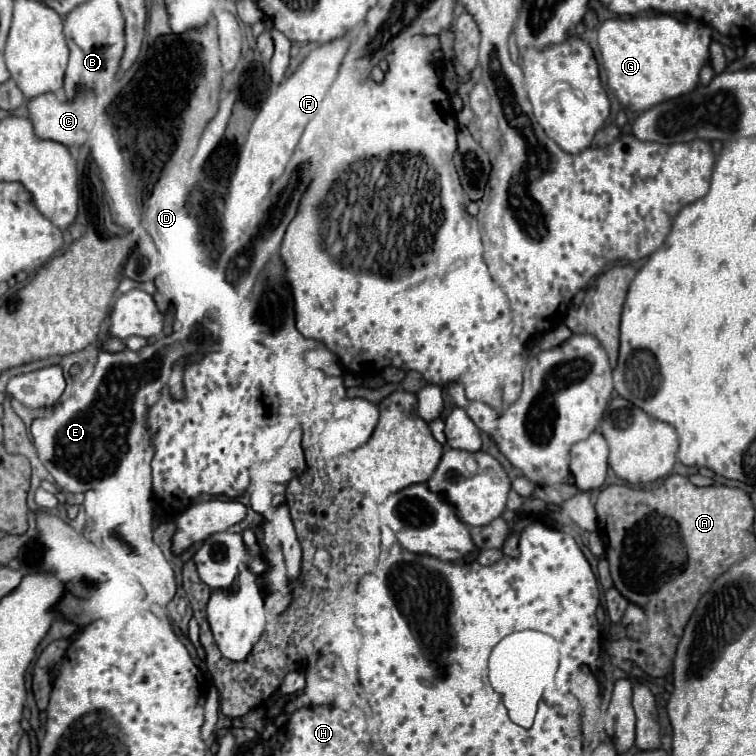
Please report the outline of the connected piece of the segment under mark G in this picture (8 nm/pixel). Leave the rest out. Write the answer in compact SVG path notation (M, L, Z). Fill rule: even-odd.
M670 14L607 19L599 29L599 51L607 83L629 111L645 111L667 99L691 93L699 85L699 71L709 61L711 29L698 20L686 23Z

